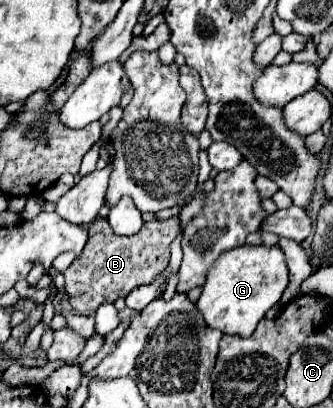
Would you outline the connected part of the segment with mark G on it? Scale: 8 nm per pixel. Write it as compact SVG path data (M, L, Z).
M240 245L220 255L212 265L196 305L208 327L248 337L266 311L280 301L288 283L288 267L280 245Z

